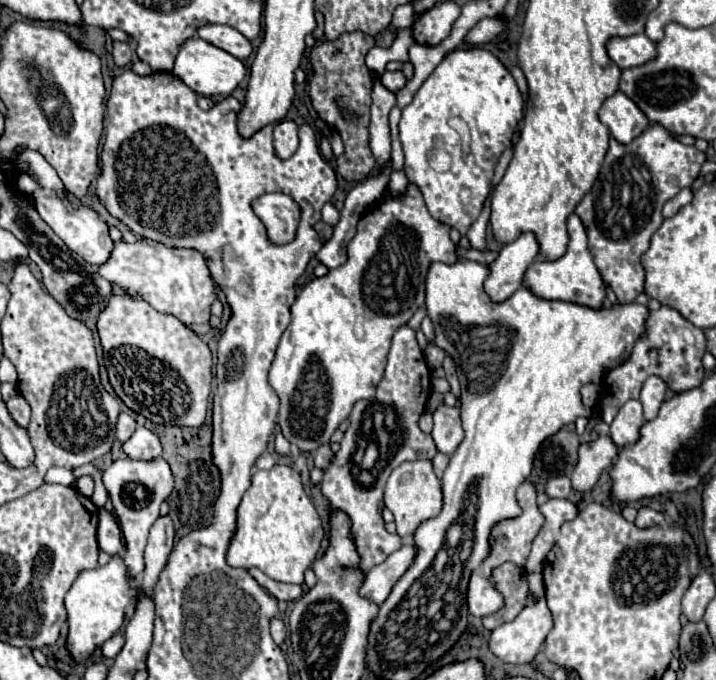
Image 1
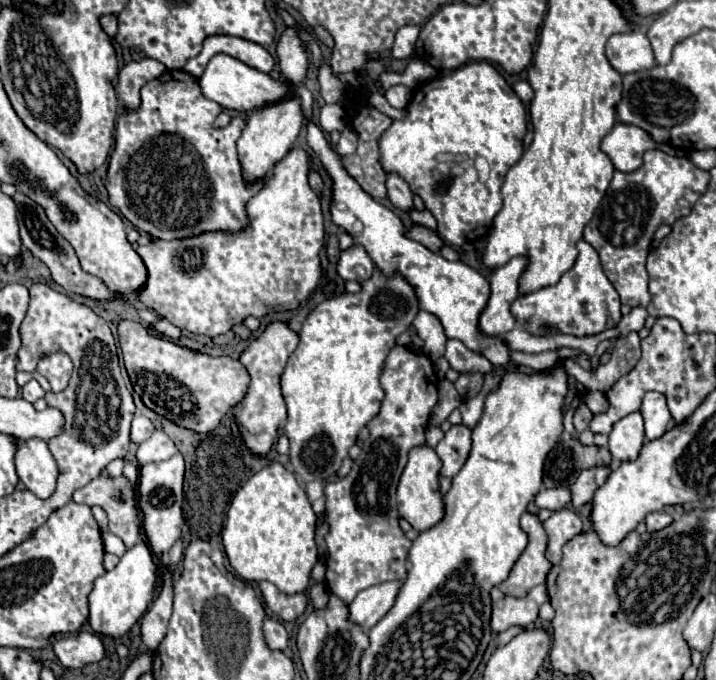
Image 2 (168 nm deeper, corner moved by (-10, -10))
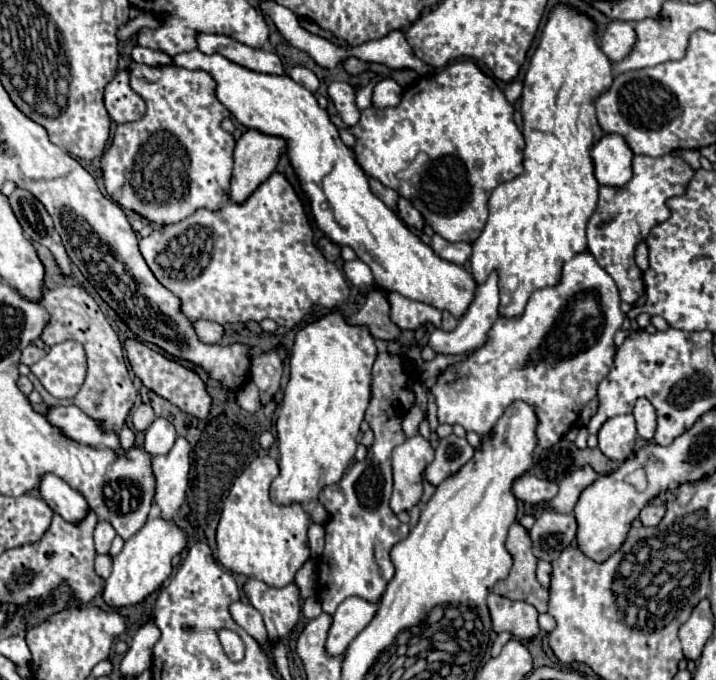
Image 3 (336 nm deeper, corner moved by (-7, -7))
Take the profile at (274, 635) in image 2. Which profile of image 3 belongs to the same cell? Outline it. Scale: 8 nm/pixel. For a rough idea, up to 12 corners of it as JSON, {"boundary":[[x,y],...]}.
{"boundary":[[233,602],[229,614],[259,644],[265,644],[261,614],[245,602]]}

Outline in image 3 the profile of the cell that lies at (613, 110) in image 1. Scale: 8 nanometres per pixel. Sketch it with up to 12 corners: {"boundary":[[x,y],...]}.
{"boundary":[[603,136],[591,150],[601,186],[621,188],[633,152],[623,136]]}

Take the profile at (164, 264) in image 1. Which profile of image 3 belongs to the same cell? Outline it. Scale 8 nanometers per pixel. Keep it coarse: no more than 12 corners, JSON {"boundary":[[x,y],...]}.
{"boundary":[[293,186],[139,248],[189,320],[293,328],[339,308]]}

